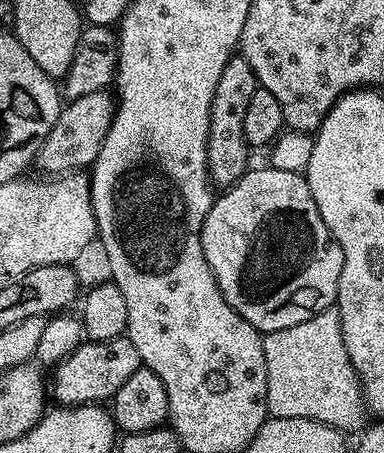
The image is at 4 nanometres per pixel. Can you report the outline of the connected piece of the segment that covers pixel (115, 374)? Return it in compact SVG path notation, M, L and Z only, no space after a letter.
M122 335L111 339L110 341L90 341L77 346L75 351L68 353L65 358L57 362L51 373L51 397L53 397L58 406L67 405L95 405L98 403L108 402L119 391L119 387L123 387L123 383L127 383L127 379L131 379L131 375L135 375L137 369L142 368L139 359L139 351L135 351L133 344L129 342L128 336Z

